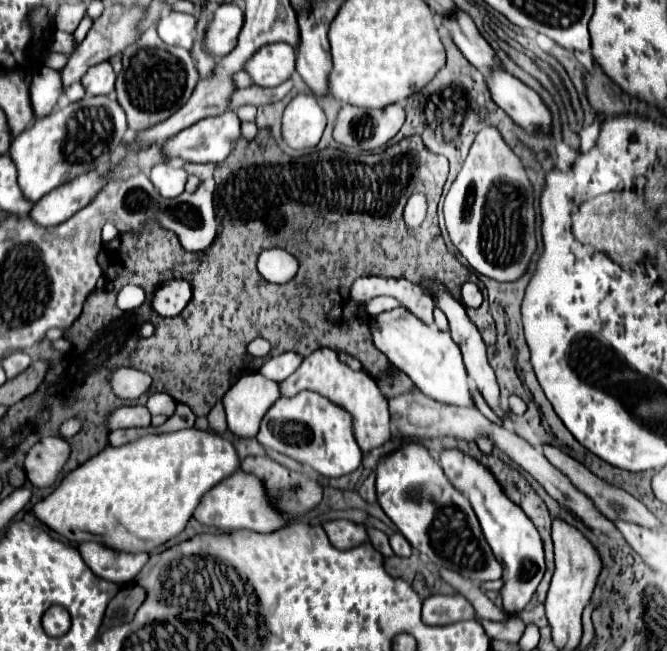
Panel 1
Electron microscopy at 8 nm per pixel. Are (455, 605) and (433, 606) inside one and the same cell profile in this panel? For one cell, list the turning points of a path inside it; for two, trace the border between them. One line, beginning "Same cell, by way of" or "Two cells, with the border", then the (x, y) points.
Same cell, by way of (444, 601)

